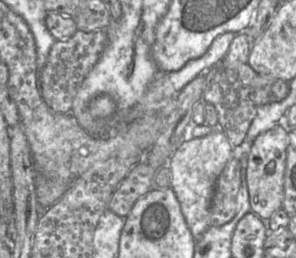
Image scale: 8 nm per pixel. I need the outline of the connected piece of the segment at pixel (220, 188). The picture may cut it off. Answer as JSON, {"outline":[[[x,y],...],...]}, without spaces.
{"outline":[[[232,156],[216,181],[210,208],[210,226],[222,226],[234,218],[240,186],[241,163]]]}

